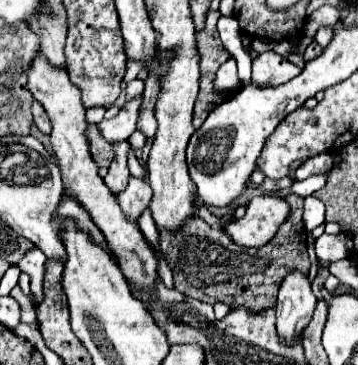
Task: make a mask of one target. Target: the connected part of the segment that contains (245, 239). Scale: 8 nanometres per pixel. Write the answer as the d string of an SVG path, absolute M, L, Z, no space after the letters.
M255 196L247 204L247 214L237 222L227 224L225 232L239 246L265 246L277 234L277 228L285 222L285 218L289 218L289 214L291 210L285 198Z

